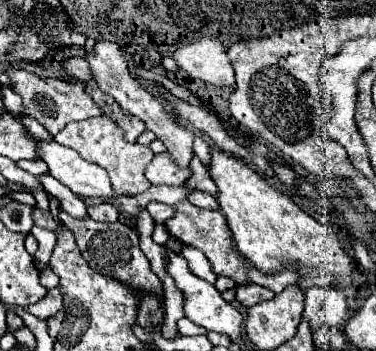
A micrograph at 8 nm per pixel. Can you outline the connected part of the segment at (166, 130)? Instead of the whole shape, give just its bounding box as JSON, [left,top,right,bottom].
[84,41,194,169]

